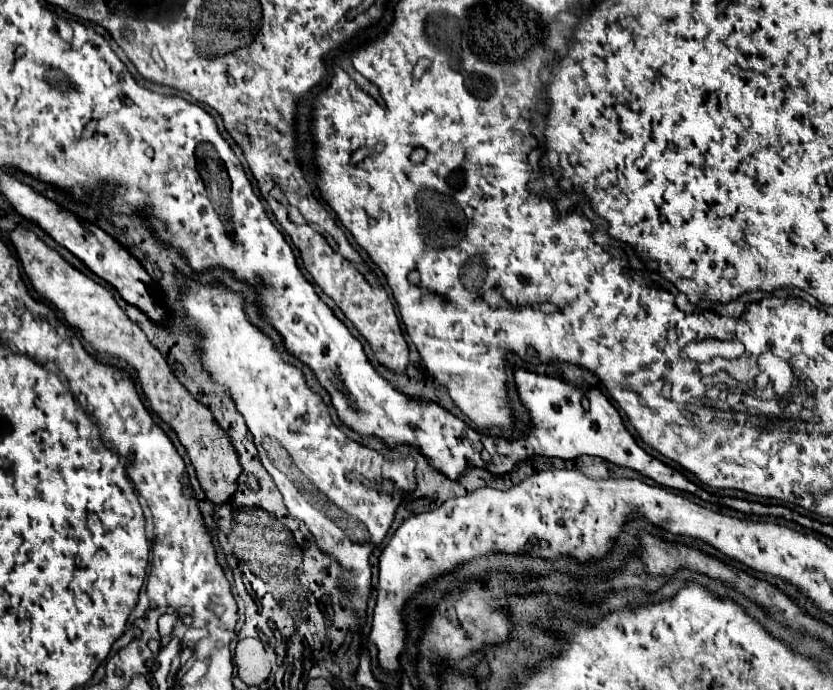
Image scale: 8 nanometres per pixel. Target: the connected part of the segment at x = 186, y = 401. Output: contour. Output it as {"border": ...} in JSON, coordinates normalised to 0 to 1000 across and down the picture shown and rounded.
{"border":[[[16,332],[11,341],[20,372],[28,384],[28,393],[40,410],[40,419],[56,430],[61,439],[68,442],[68,448],[76,451],[83,471],[92,474],[97,486],[116,506],[138,517],[150,520],[167,543],[167,552],[172,558],[172,567],[176,572],[176,581],[181,593],[203,613],[217,645],[224,651],[227,665],[236,683],[236,694],[248,717],[248,723],[258,732],[275,729],[275,723],[282,714],[282,700],[289,688],[289,671],[287,662],[277,645],[275,630],[258,613],[253,596],[229,575],[229,570],[215,555],[215,549],[208,543],[205,532],[200,529],[198,517],[176,494],[174,483],[162,471],[148,448],[140,442],[136,428],[90,387],[85,387],[66,361],[61,361],[56,352],[52,352],[40,335],[32,332]]]}

